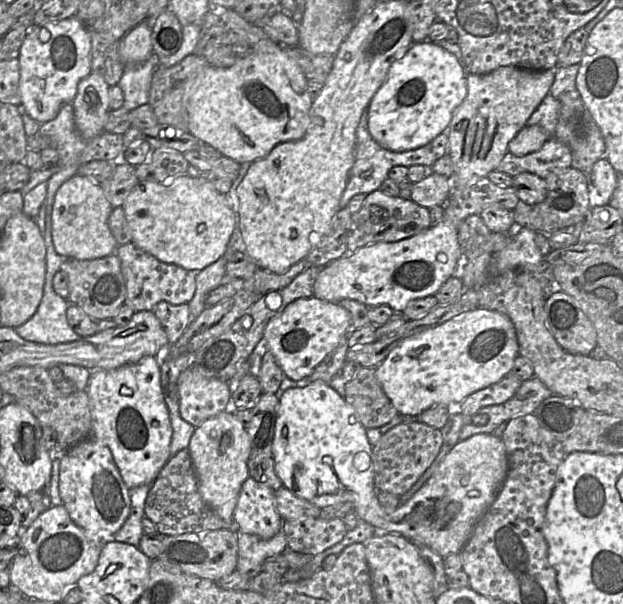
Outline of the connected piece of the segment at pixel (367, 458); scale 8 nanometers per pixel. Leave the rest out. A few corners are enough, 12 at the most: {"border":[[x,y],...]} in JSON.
{"border":[[321,380],[279,397],[272,457],[294,495],[350,501],[379,533],[461,552],[508,473],[460,440],[408,501],[378,500],[373,446]]}

